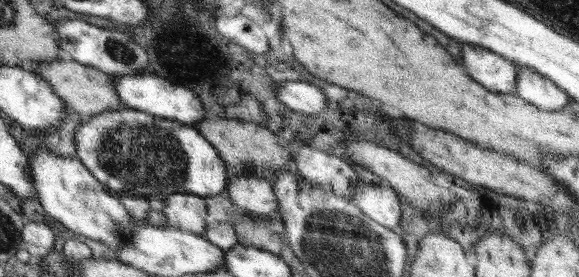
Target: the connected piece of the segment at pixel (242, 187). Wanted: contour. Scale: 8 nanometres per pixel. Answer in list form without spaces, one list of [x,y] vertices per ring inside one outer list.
[[[237,175],[229,179],[227,189],[231,200],[243,207],[254,219],[268,219],[279,209],[272,181],[248,175]]]

